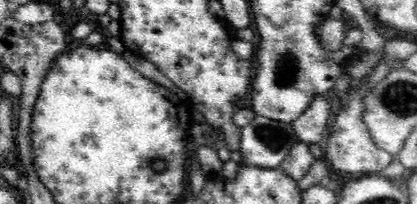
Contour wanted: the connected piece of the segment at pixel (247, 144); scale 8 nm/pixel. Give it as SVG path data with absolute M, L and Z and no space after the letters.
M253 116L247 126L241 127L240 154L241 162L265 169L275 169L287 158L294 144L299 142L291 122L285 124L264 116Z

